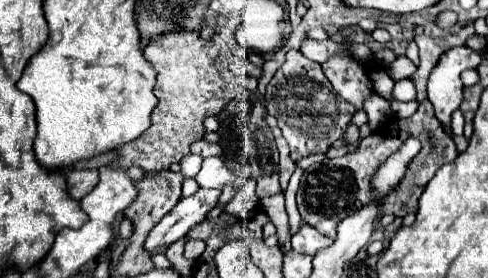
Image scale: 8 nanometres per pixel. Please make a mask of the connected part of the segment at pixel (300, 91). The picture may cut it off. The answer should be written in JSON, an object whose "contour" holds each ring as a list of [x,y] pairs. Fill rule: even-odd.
{"contour":[[[289,50],[285,64],[275,72],[265,92],[267,114],[275,116],[283,138],[289,144],[291,160],[301,160],[313,154],[323,154],[327,148],[341,140],[355,106],[345,102],[331,86],[331,82],[321,72],[321,66],[313,60],[307,60],[299,50]]]}

